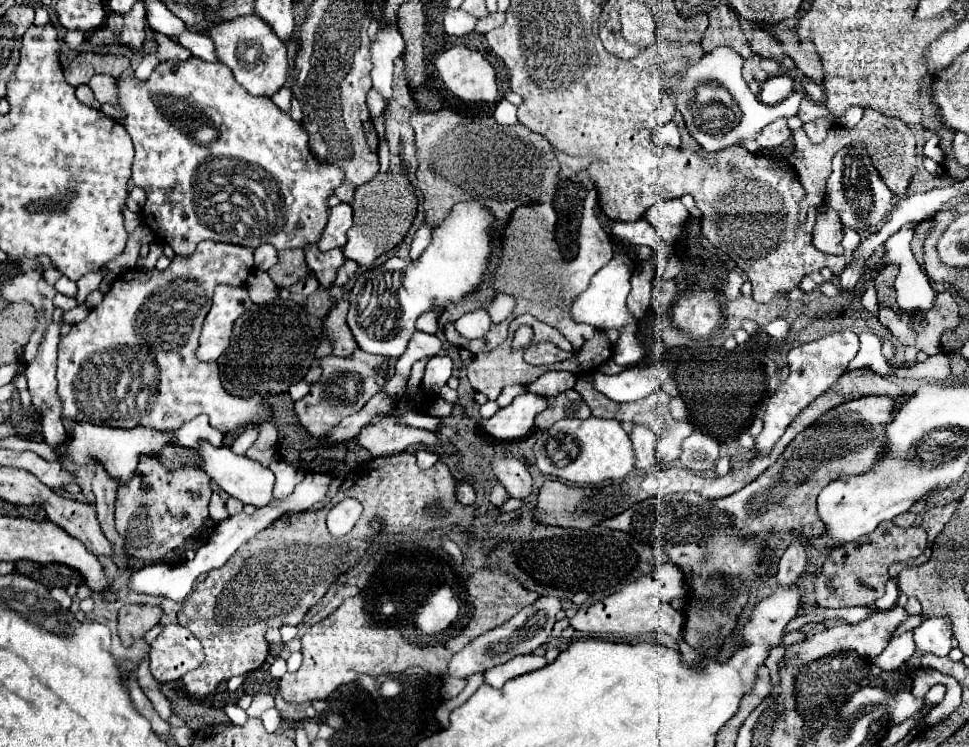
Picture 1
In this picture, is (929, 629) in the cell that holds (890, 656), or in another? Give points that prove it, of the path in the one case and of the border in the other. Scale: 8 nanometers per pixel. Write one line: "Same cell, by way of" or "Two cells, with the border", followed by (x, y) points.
Two cells, with the border (905, 667), (906, 662), (909, 660), (909, 657), (912, 655), (912, 652), (914, 652), (915, 650), (915, 642), (912, 638), (912, 631)

